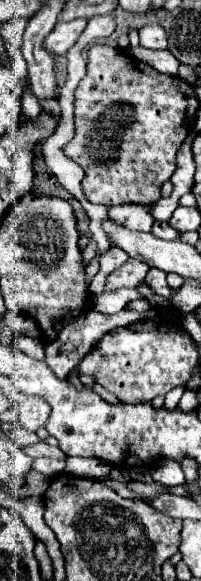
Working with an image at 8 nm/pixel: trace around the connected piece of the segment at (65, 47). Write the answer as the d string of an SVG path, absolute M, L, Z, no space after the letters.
M71 20L71 22L57 22L53 32L45 40L45 50L49 50L53 56L63 56L71 50L71 46L79 40L83 30L87 28L87 20Z

